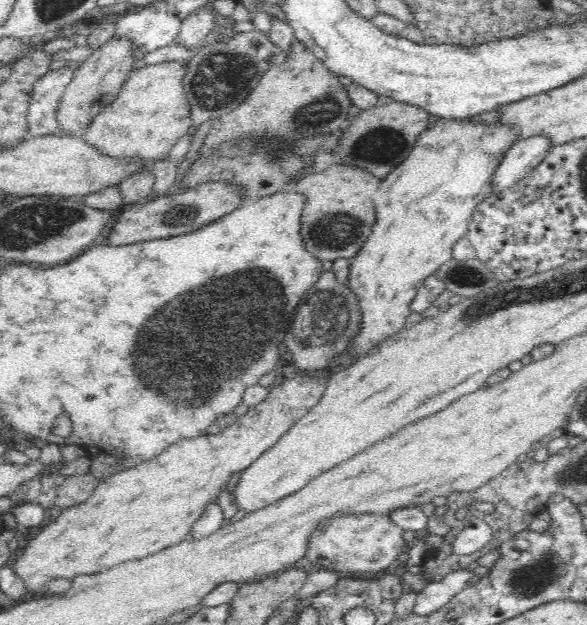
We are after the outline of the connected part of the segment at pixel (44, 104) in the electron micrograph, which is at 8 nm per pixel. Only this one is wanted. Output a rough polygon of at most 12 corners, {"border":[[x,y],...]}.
{"border":[[66,66],[35,82],[31,136],[57,135],[59,103],[73,77]]}

